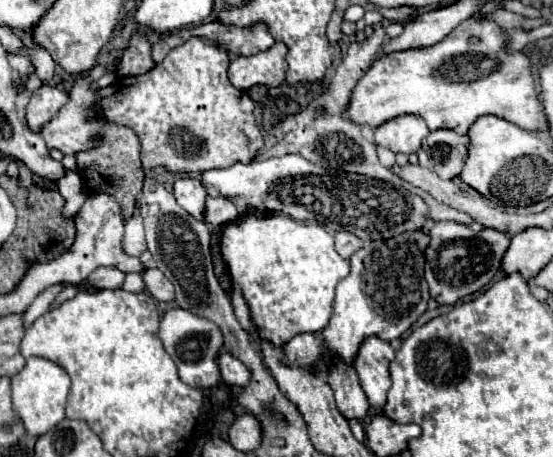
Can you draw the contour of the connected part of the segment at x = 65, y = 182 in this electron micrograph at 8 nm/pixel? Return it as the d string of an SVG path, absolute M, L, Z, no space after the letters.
M64 169L64 175L58 179L58 189L66 199L64 217L74 217L88 199L88 191L84 189L80 175L70 169Z

